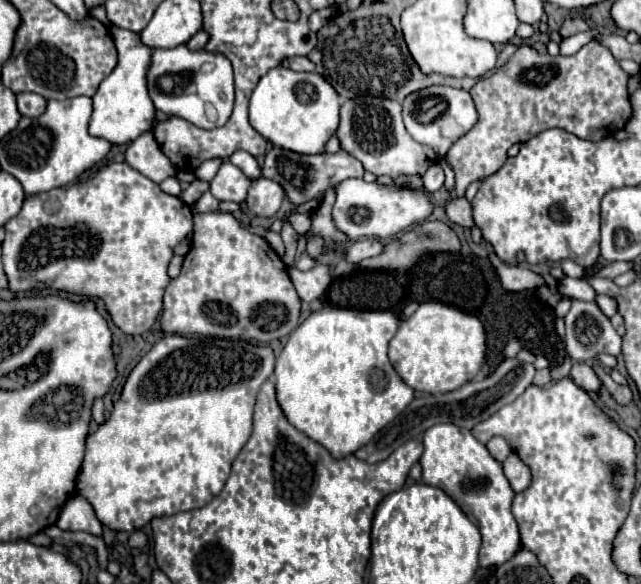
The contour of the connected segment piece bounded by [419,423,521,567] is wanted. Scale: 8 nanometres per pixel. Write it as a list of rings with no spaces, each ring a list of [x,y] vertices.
[[[449,423],[429,427],[423,435],[423,445],[425,451],[419,459],[423,467],[423,483],[445,491],[481,531],[483,543],[479,549],[479,565],[489,567],[509,561],[519,549],[521,537],[517,521],[511,513],[515,491],[503,475],[501,463],[491,457],[487,447],[479,443],[471,431]]]

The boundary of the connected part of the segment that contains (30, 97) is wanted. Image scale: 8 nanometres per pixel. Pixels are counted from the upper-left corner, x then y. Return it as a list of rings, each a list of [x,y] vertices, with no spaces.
[[[17,93],[17,107],[19,107],[19,113],[25,115],[25,117],[39,117],[43,111],[45,111],[45,99],[37,93]]]

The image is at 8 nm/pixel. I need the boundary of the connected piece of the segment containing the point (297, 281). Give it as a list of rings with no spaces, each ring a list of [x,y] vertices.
[[[317,265],[317,267],[303,271],[303,273],[289,273],[289,277],[303,301],[319,299],[331,283],[329,265]]]

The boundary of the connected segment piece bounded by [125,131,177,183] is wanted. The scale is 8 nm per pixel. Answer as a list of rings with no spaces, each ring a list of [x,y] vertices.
[[[151,131],[143,133],[127,147],[125,163],[155,183],[177,175],[177,169],[173,169],[173,163],[161,153]]]

